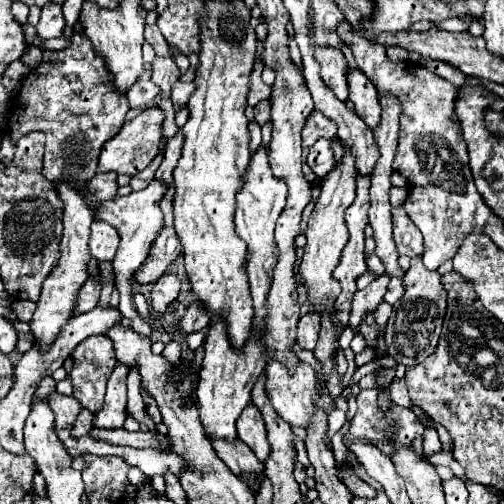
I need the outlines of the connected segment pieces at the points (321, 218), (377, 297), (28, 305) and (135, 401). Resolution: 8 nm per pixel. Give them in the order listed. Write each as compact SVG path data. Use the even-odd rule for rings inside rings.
M343 142L343 160L341 164L337 164L321 182L321 194L319 200L315 204L315 210L307 222L307 246L305 246L305 254L299 266L299 274L303 276L305 288L309 288L309 300L313 300L313 310L323 310L323 308L331 308L335 296L339 296L341 286L339 282L333 278L333 270L341 260L341 252L347 244L347 226L345 226L345 210L353 204L355 200L355 176L357 176L357 168L355 168L355 156L353 152L349 152L349 146Z
M381 274L373 284L369 284L365 290L359 290L353 296L353 310L351 310L351 318L349 318L349 328L357 330L359 322L365 318L365 314L375 310L383 302L389 280L391 280L389 274Z
M17 299L12 303L11 307L20 321L29 323L36 310L36 303Z
M131 368L127 376L127 413L140 424L147 425L150 432L156 431L156 426L146 411L146 406L140 394L141 377L137 368Z

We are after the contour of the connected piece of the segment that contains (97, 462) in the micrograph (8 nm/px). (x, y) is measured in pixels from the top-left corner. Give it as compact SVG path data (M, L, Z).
M85 456L85 462L87 468L83 470L83 482L85 492L91 500L93 496L123 496L129 470L129 464L125 464L125 460L119 460L117 456Z

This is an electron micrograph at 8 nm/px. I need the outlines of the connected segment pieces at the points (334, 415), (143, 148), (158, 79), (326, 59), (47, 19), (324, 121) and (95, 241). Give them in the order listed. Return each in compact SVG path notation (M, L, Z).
M335 409L328 415L327 443L332 449L331 439L333 435L343 426L346 421L346 414L342 410Z
M149 108L143 110L137 118L123 124L121 132L105 142L101 156L99 156L99 168L97 172L119 172L119 174L137 174L143 168L149 166L149 162L159 154L159 140L161 140L161 124L165 120L165 112L161 108Z
M155 56L155 60L153 60L153 78L151 80L161 88L161 94L159 94L161 98L171 96L171 86L179 80L179 76L181 76L181 72L179 72L179 68L173 62L171 56L167 56L167 58Z
M315 48L315 58L321 64L321 78L327 82L327 86L333 90L333 94L347 102L349 98L349 86L345 84L345 68L347 60L339 48Z
M47 4L41 12L41 20L37 24L37 34L41 38L59 38L63 36L65 18L61 12L61 4Z
M311 112L305 126L303 126L303 146L311 148L319 138L335 140L337 138L337 124L333 120L321 116L321 112Z
M95 220L91 224L91 236L89 236L89 250L91 256L95 256L99 262L113 260L119 246L119 234L117 230L101 220Z

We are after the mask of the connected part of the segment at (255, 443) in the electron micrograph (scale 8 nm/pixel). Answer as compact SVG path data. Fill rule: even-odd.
M249 404L237 418L237 438L251 448L251 452L259 458L259 462L265 462L269 458L271 448L267 442L267 430L261 412L253 404Z

